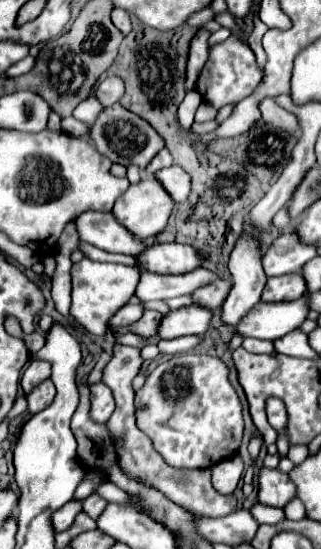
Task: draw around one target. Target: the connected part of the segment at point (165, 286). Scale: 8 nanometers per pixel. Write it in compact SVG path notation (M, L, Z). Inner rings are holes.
M200 269L186 275L160 275L160 273L142 273L140 283L136 287L136 297L140 301L154 301L154 299L174 299L180 295L190 295L192 291L218 281L220 275L208 269Z

